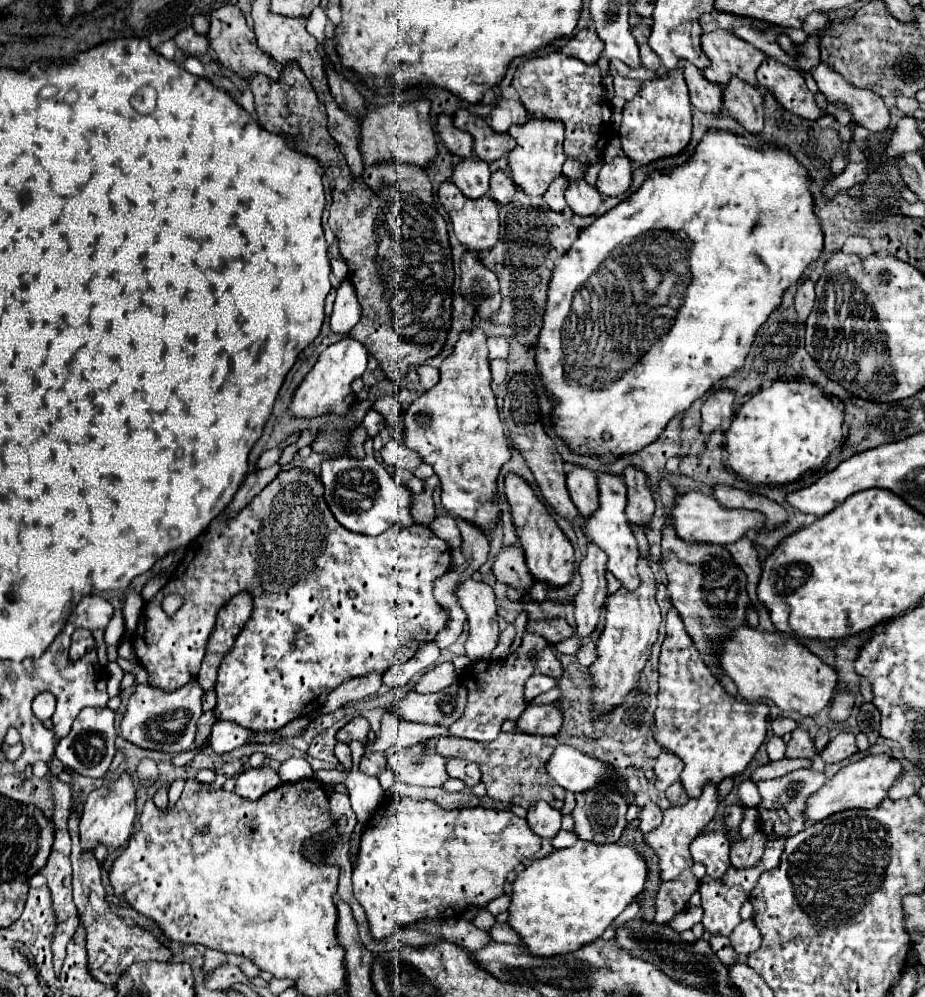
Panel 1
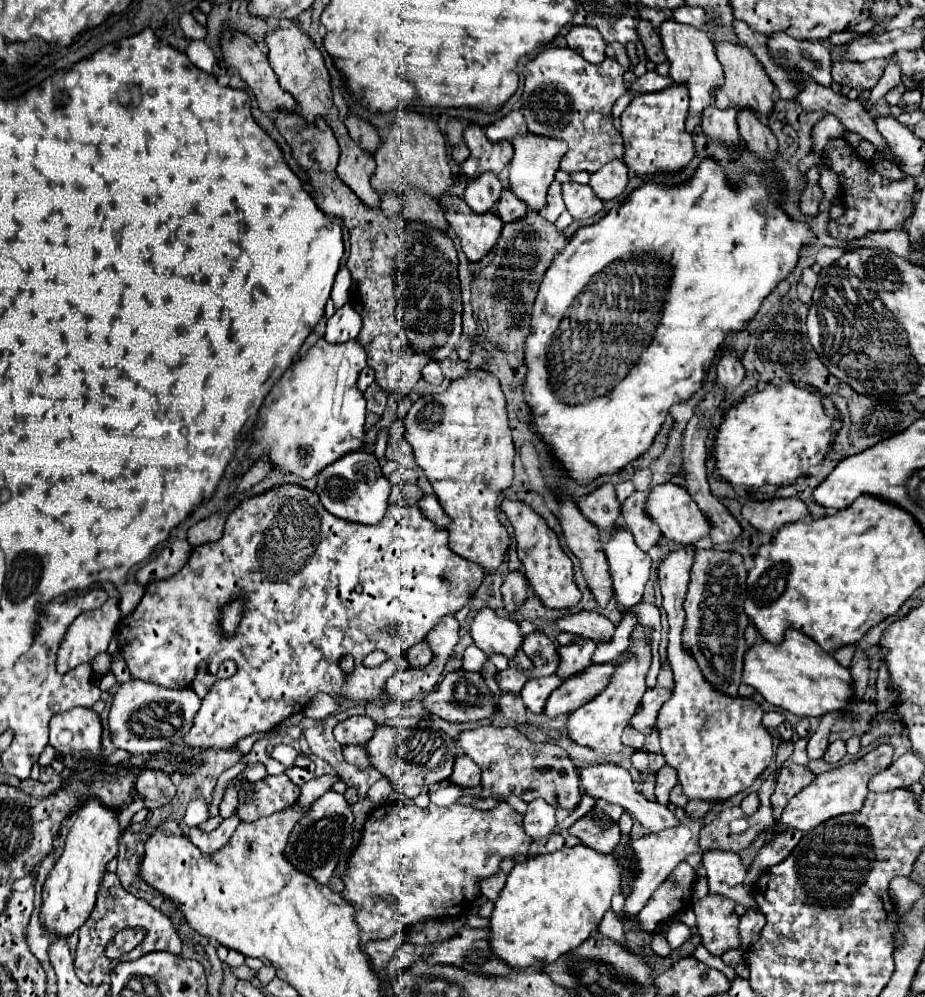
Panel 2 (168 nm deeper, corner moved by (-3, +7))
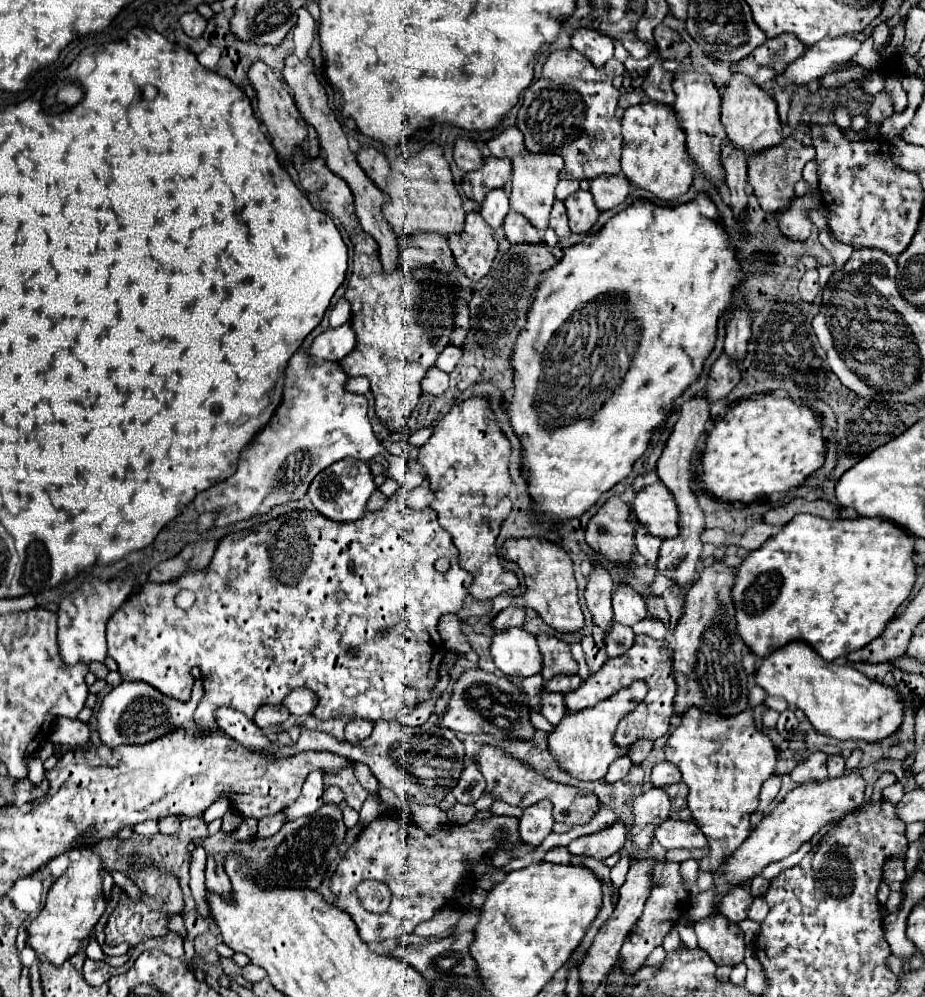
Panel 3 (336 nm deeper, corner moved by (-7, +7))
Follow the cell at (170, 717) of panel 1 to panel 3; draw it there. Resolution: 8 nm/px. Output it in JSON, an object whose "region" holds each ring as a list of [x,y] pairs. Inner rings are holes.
{"region":[[[197,680],[193,686],[193,696],[189,702],[179,702],[173,698],[163,696],[159,690],[155,690],[153,686],[145,684],[145,682],[121,682],[119,686],[115,686],[111,692],[107,692],[101,700],[99,712],[97,712],[97,732],[99,738],[105,746],[109,748],[117,748],[121,744],[143,744],[143,742],[151,742],[167,732],[171,732],[173,728],[193,728],[193,710],[197,706],[197,702],[203,696],[203,682]]]}

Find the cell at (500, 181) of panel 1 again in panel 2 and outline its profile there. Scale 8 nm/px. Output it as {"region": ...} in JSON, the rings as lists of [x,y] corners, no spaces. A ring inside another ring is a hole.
{"region":[[[503,188],[501,198],[497,200],[495,212],[499,214],[499,218],[501,218],[503,222],[513,222],[513,220],[523,218],[523,216],[527,214],[527,206],[525,206],[525,202],[521,202],[509,188]]]}

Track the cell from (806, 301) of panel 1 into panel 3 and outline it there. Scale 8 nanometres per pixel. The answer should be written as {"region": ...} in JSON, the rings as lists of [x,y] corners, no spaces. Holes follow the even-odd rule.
{"region":[[[807,270],[799,282],[799,294],[803,302],[813,302],[815,296],[819,294],[821,286],[819,286],[819,278],[817,278],[817,270]]]}

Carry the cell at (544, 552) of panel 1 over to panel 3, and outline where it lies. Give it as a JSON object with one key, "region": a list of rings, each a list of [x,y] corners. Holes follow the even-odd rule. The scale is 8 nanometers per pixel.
{"region":[[[521,538],[521,540],[507,540],[503,546],[503,556],[515,562],[525,576],[527,592],[519,598],[521,606],[533,608],[547,626],[559,632],[579,632],[583,628],[583,612],[577,600],[573,562],[563,548],[553,546],[541,538]]]}

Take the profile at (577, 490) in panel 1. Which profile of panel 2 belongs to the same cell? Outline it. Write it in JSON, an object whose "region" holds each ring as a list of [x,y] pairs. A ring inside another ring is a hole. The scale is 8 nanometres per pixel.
{"region":[[[609,482],[601,484],[593,492],[581,496],[581,500],[579,500],[579,510],[593,524],[597,524],[599,530],[605,532],[605,536],[619,522],[619,514],[621,514],[619,508],[621,508],[621,504],[615,498],[615,486]]]}

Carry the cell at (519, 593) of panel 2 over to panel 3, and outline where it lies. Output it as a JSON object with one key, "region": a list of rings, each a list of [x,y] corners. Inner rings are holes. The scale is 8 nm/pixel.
{"region":[[[511,606],[511,608],[503,610],[503,612],[499,612],[493,618],[491,626],[493,626],[493,630],[509,630],[513,626],[519,626],[521,628],[523,622],[525,622],[525,610],[523,608],[517,608],[517,606]]]}

